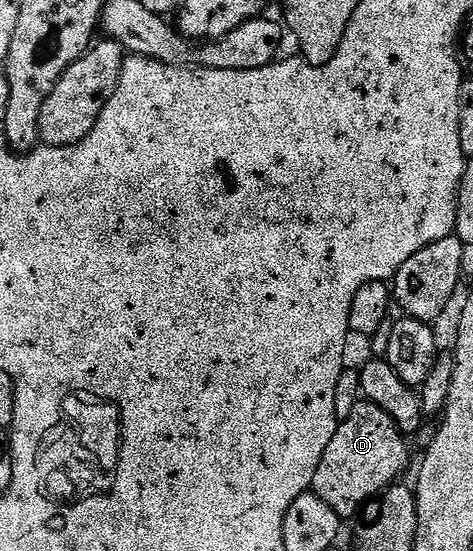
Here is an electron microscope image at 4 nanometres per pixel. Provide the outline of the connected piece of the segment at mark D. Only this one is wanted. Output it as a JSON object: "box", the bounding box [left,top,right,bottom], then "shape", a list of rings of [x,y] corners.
{"box":[312,400,410,520],"shape":[[[358,400],[351,408],[351,416],[340,419],[319,468],[315,468],[312,493],[323,500],[342,520],[356,515],[370,500],[389,490],[397,478],[409,466],[410,443],[406,435],[397,429],[395,420],[375,404]]]}

